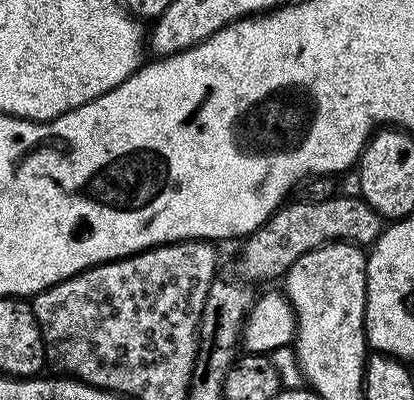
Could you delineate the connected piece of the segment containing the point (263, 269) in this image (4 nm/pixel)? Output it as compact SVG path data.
M335 194L326 200L306 200L301 198L298 199L298 204L289 202L278 208L272 216L267 218L267 222L263 222L263 226L259 226L250 236L244 237L242 244L245 245L242 246L241 257L237 260L239 268L236 275L246 282L254 282L253 280L280 281L289 268L295 262L299 262L299 258L303 258L303 254L307 254L316 248L322 248L324 244L344 242L358 246L372 246L381 237L383 218L366 200L362 200L360 195L341 195Z

